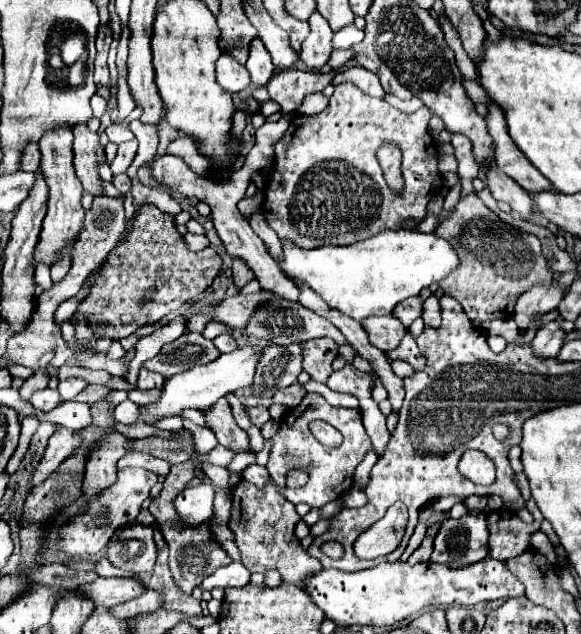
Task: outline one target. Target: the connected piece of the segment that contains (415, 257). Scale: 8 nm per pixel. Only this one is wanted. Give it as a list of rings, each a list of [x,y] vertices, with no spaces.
[[[414,229],[382,231],[354,245],[320,247],[312,251],[298,249],[290,241],[282,241],[282,245],[282,269],[312,287],[332,309],[338,309],[356,321],[364,321],[370,315],[392,313],[400,301],[442,281],[460,263],[456,249],[446,239]]]

